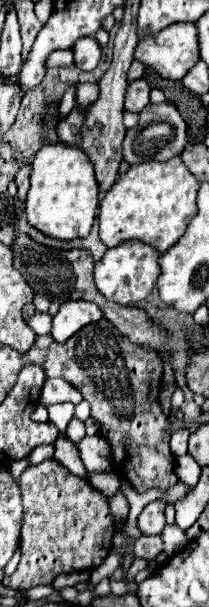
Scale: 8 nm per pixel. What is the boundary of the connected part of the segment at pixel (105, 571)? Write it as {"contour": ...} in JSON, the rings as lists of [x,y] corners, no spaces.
{"contour":[[[111,552],[111,554],[103,560],[103,564],[101,564],[97,570],[91,572],[91,588],[89,588],[89,590],[93,590],[93,586],[95,586],[101,578],[109,578],[119,566],[121,566],[121,556],[115,554],[115,552]]]}

